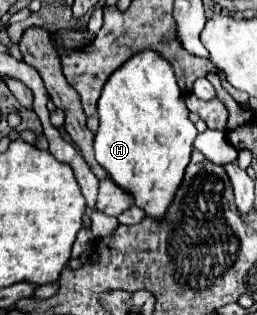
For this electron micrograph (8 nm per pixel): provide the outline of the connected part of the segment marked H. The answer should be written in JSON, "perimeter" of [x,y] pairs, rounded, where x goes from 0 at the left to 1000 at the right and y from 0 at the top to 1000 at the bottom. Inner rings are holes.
{"perimeter":[[[537,165],[490,190],[405,267],[381,317],[389,400],[366,438],[366,483],[428,565],[521,622],[521,648],[591,692],[638,686],[716,533],[739,514],[747,451],[770,425],[739,387],[716,298],[685,267],[669,210],[615,165]]]}

